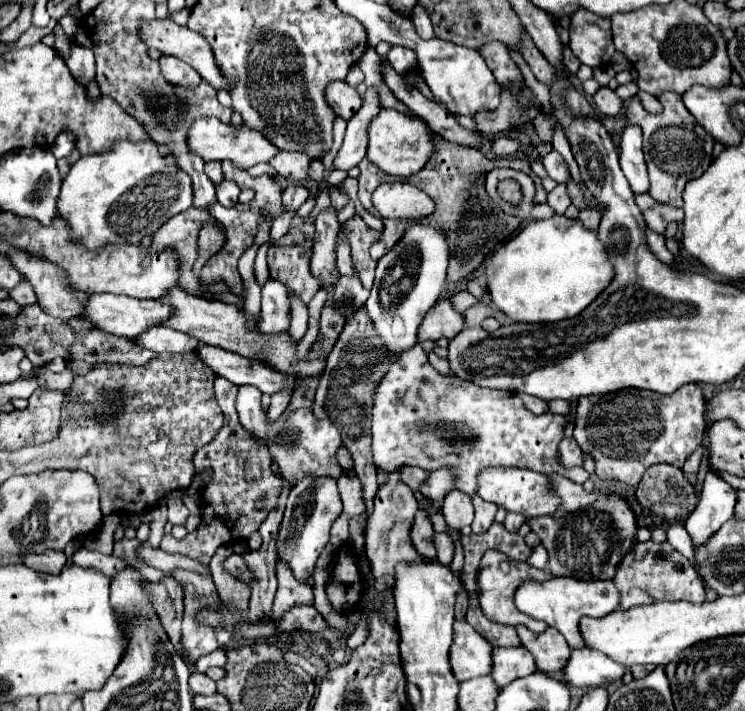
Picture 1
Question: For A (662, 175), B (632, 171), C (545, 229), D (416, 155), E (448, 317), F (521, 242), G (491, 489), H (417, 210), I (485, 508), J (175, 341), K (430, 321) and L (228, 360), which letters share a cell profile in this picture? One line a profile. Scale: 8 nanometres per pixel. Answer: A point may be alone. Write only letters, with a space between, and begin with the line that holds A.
A
B
C F
D
E K
G
H
I
J
L

